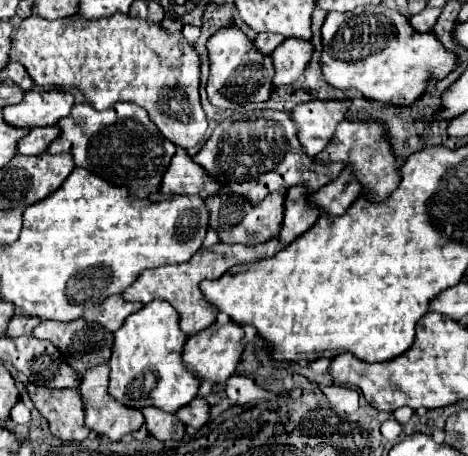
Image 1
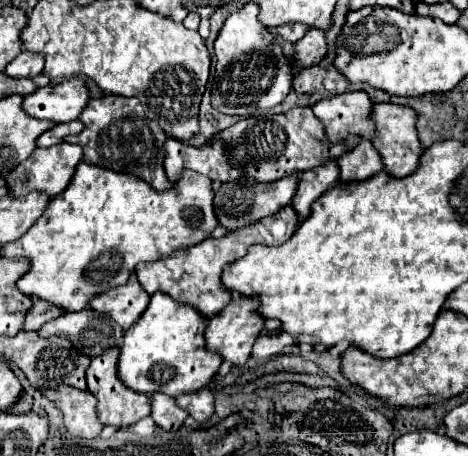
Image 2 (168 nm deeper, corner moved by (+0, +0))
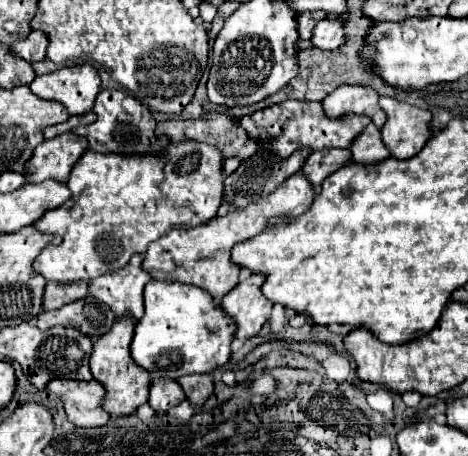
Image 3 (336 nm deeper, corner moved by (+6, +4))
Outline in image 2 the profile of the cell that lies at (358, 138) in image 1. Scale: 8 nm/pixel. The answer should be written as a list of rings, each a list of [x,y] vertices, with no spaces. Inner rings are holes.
[[[374,104],[370,112],[370,120],[374,122],[372,146],[380,154],[384,170],[394,178],[404,178],[412,174],[422,154],[422,148],[416,136],[416,112],[404,106],[396,106],[396,104]]]

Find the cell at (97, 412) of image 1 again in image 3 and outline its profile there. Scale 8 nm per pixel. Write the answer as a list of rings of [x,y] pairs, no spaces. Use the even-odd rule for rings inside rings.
[[[130,314],[120,316],[116,324],[94,342],[94,354],[90,358],[90,370],[94,378],[106,388],[106,398],[102,406],[112,416],[126,416],[136,412],[138,406],[148,402],[148,386],[150,386],[150,372],[140,368],[130,354],[130,342],[134,334],[136,320],[132,320]]]

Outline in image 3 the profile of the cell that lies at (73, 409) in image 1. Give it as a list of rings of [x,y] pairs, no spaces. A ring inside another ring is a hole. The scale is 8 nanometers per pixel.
[[[54,378],[50,380],[48,390],[62,400],[68,420],[76,426],[82,428],[104,426],[110,420],[110,414],[102,408],[106,390],[102,384],[98,384],[98,380],[82,382],[82,380]]]

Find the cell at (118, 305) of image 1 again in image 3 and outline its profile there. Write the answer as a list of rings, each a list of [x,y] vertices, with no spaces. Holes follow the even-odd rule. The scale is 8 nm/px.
[[[134,254],[124,268],[94,278],[90,282],[90,294],[108,304],[116,316],[130,312],[138,320],[144,312],[142,292],[148,280],[150,276],[142,268],[142,256]]]

